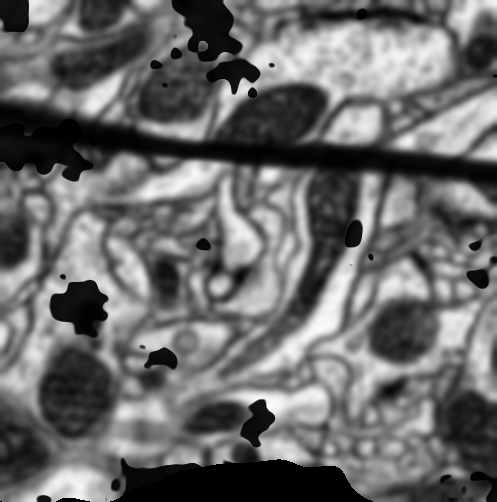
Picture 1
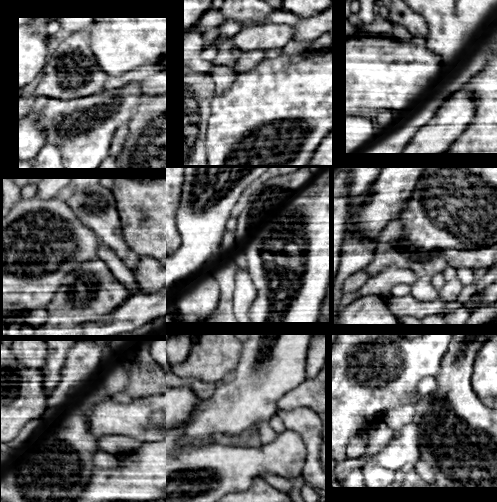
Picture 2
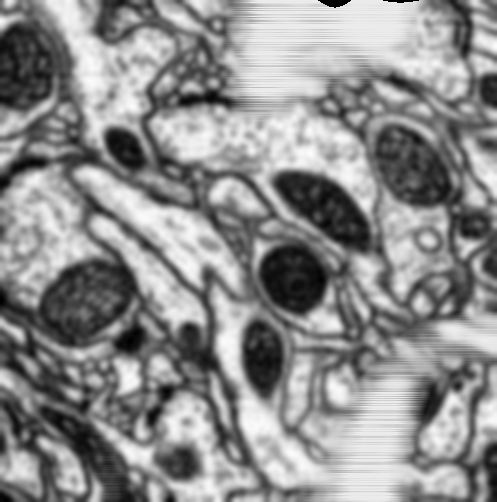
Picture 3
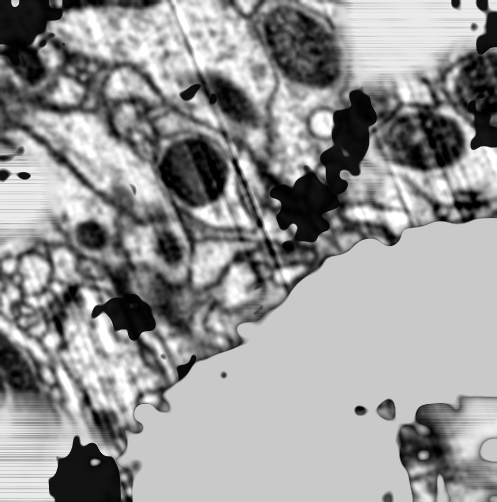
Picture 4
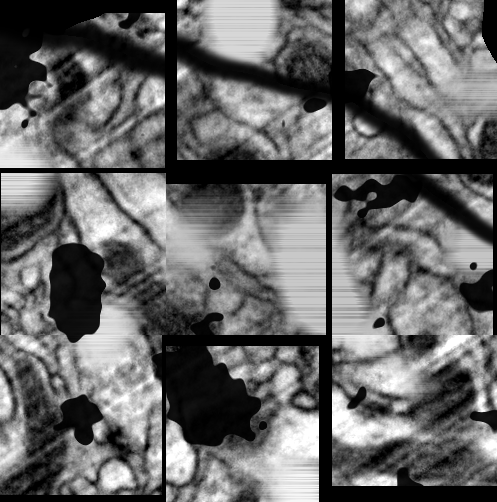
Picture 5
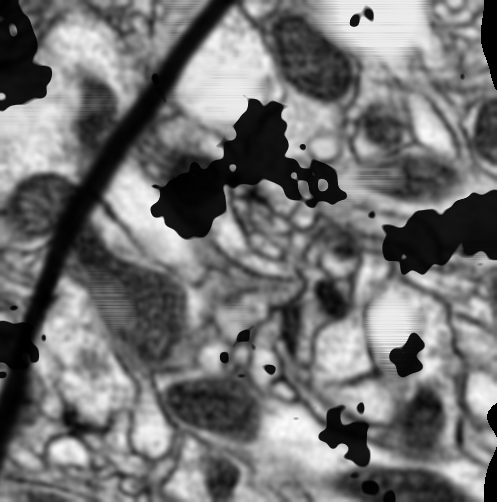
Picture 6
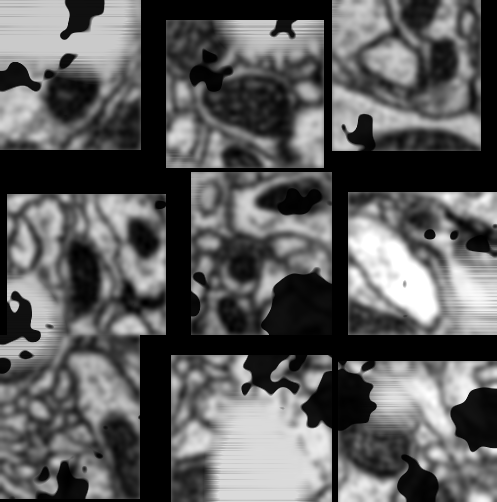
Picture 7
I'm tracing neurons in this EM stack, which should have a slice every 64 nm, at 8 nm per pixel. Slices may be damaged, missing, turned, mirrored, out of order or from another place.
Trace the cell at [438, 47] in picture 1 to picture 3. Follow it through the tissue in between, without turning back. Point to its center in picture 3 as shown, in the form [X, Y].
[315, 172]

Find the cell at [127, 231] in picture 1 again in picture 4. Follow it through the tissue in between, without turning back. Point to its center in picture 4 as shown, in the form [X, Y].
[348, 240]

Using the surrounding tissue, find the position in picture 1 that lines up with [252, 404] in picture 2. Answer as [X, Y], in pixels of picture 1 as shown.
[286, 348]

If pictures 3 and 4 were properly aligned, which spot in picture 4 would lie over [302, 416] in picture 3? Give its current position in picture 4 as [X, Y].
[209, 309]

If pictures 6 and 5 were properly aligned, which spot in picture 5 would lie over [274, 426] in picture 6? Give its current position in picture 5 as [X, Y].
[295, 435]

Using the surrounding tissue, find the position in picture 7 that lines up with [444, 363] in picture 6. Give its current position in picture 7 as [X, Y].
[460, 24]

